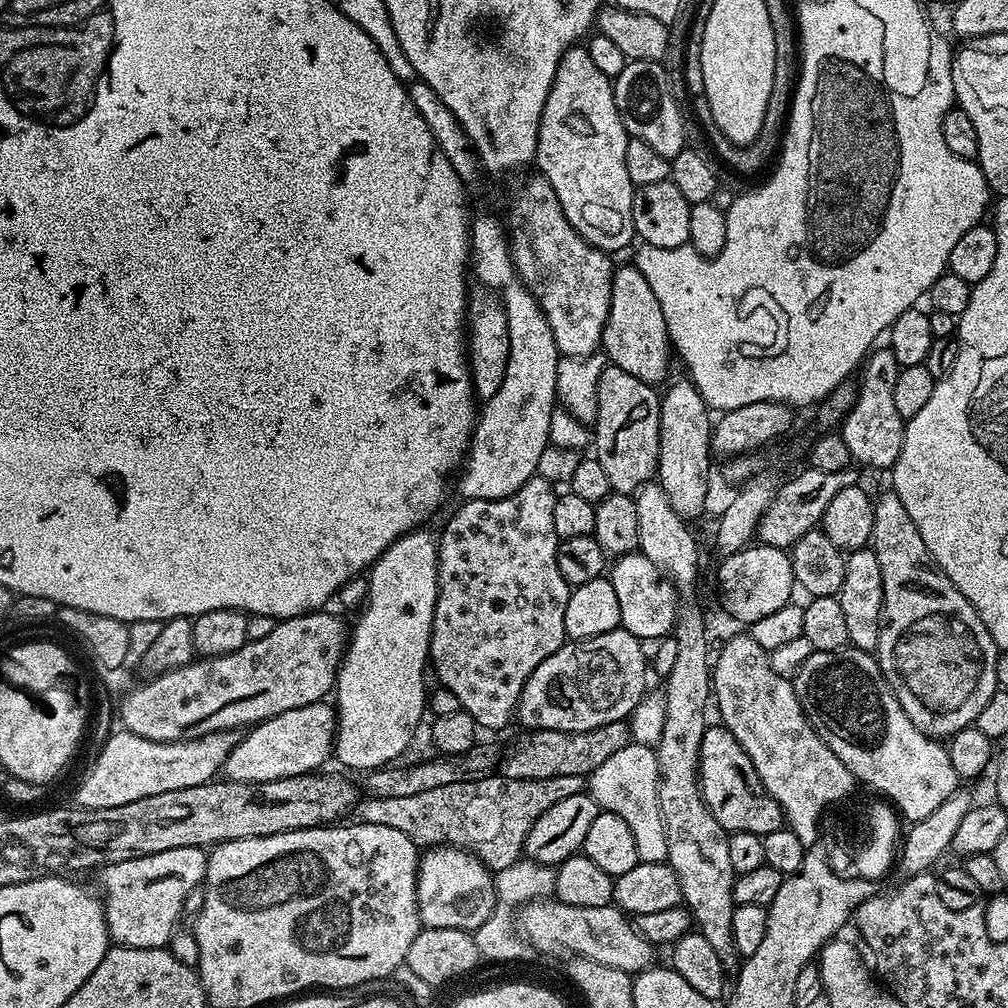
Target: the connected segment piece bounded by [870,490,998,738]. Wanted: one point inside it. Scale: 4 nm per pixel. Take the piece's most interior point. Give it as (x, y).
(934, 650)

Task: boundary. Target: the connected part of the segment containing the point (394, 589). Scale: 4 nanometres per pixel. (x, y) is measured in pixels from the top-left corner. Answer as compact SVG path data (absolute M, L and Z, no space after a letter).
M413 530L399 536L375 560L366 576L368 601L365 602L356 625L351 625L350 639L336 675L334 689L334 704L338 709L334 756L348 768L380 770L399 761L411 746L415 728L426 715L425 673L430 664L428 651L432 638L434 606L438 598L438 540L435 535L432 537L424 531L428 530Z

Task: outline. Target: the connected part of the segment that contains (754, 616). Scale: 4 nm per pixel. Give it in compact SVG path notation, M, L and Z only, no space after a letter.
M759 545L731 553L724 560L718 570L722 606L730 617L744 623L744 626L751 626L791 601L792 588L794 592L796 583L792 559L785 549Z

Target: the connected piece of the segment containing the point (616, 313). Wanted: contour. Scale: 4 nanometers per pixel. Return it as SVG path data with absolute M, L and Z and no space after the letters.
M635 266L617 267L612 273L610 314L606 318L602 348L608 351L612 359L609 361L615 367L626 370L626 374L634 374L634 378L642 382L660 386L669 379L668 367L672 364L672 356L674 360L672 337L662 314L662 306L658 298L654 298L654 290L650 290L650 282L646 282Z

